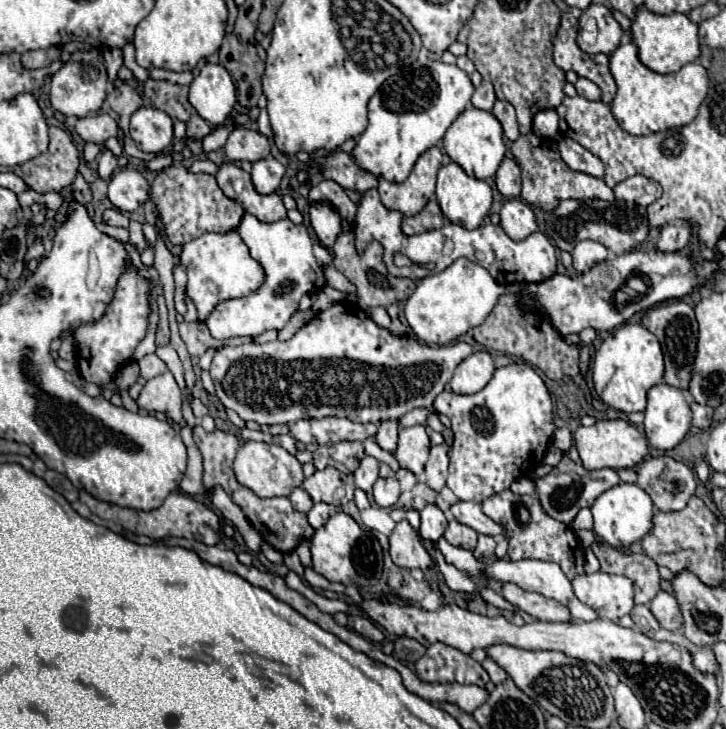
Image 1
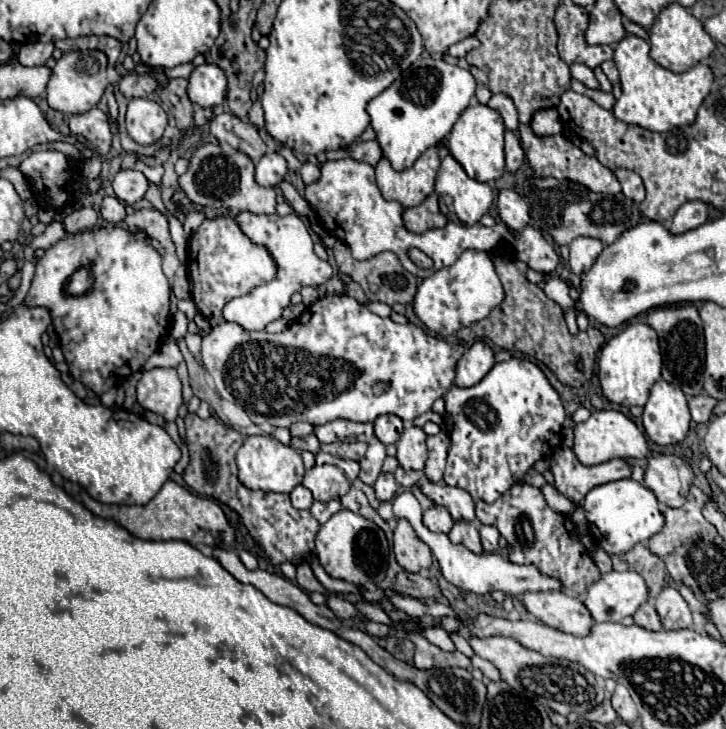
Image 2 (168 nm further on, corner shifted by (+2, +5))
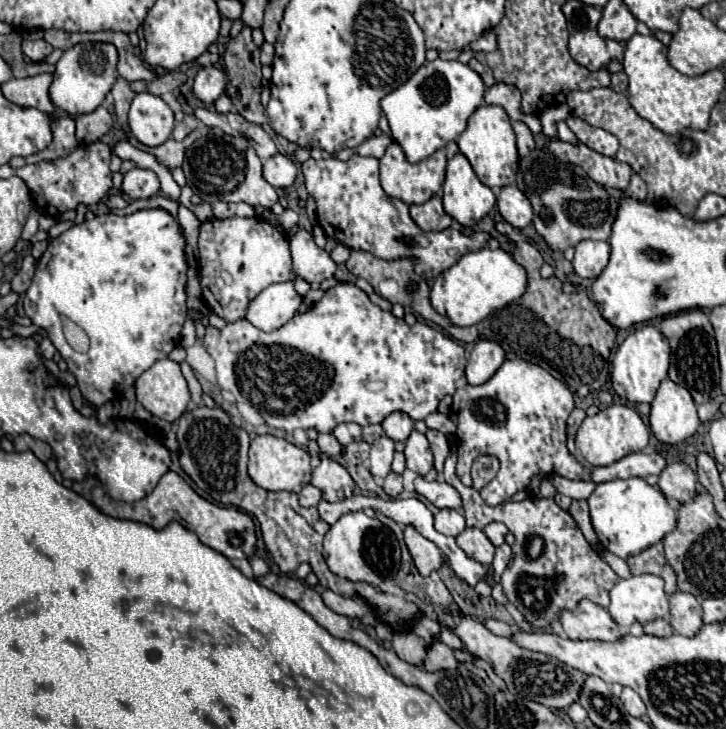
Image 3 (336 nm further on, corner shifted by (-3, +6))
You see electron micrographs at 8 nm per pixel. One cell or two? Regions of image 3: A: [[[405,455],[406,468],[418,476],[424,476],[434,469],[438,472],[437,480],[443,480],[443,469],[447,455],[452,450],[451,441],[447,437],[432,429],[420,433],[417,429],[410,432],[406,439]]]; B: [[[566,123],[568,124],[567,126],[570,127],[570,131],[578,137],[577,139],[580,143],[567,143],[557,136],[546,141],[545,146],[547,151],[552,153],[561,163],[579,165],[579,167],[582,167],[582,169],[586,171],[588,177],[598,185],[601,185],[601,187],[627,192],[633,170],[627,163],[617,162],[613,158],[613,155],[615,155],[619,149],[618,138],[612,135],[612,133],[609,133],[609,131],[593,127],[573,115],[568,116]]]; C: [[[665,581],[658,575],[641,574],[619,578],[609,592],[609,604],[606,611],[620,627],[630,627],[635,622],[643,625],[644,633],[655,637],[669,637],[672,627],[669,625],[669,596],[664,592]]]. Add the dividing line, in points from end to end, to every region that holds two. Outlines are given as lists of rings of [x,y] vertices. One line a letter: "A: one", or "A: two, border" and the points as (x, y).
A: two, border (425, 433), (432, 454), (433, 468)
B: two, border (580, 143), (583, 142), (593, 150), (612, 157)
C: two, border (667, 619), (657, 617), (648, 620), (643, 626)

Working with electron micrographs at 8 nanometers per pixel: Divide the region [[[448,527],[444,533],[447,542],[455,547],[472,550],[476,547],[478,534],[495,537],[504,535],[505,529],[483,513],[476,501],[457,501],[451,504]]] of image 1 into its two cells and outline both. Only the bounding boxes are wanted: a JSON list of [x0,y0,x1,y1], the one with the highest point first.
[[449,500,505,537],[444,515,478,550]]

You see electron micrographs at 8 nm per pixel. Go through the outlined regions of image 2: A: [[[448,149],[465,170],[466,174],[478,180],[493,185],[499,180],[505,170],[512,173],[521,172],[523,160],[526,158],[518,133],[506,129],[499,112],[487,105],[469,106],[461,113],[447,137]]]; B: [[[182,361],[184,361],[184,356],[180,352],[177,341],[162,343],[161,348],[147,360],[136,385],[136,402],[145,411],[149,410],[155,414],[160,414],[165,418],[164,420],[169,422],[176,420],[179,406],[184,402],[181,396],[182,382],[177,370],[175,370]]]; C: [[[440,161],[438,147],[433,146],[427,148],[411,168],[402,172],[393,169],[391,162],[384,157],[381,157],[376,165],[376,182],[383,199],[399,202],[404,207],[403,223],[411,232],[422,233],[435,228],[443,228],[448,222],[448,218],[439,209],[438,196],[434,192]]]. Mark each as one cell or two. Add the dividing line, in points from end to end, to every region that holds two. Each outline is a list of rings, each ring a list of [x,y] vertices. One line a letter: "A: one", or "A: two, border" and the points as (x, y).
A: two, border (506, 129), (503, 133), (503, 152), (506, 169)
B: two, border (175, 368), (159, 366), (144, 369)
C: two, border (433, 192), (429, 193), (417, 205), (404, 208)

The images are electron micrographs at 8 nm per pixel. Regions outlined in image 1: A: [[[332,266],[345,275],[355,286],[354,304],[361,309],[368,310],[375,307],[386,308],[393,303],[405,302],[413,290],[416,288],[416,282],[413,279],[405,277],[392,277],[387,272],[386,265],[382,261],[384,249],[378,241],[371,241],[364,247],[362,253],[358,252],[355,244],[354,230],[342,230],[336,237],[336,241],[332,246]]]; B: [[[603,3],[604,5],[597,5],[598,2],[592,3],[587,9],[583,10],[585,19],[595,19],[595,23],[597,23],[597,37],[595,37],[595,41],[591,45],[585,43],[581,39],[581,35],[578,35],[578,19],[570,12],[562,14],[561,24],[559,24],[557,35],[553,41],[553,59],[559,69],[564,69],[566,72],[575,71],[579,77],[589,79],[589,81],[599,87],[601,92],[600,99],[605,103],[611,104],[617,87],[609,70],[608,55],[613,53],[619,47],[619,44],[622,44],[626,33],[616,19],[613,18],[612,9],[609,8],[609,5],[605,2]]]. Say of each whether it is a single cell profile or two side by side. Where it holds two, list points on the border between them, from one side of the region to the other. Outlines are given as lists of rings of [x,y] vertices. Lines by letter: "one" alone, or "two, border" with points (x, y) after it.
A: one
B: two, border (578, 35), (575, 38), (575, 42), (583, 51), (589, 54), (600, 52), (607, 56)

